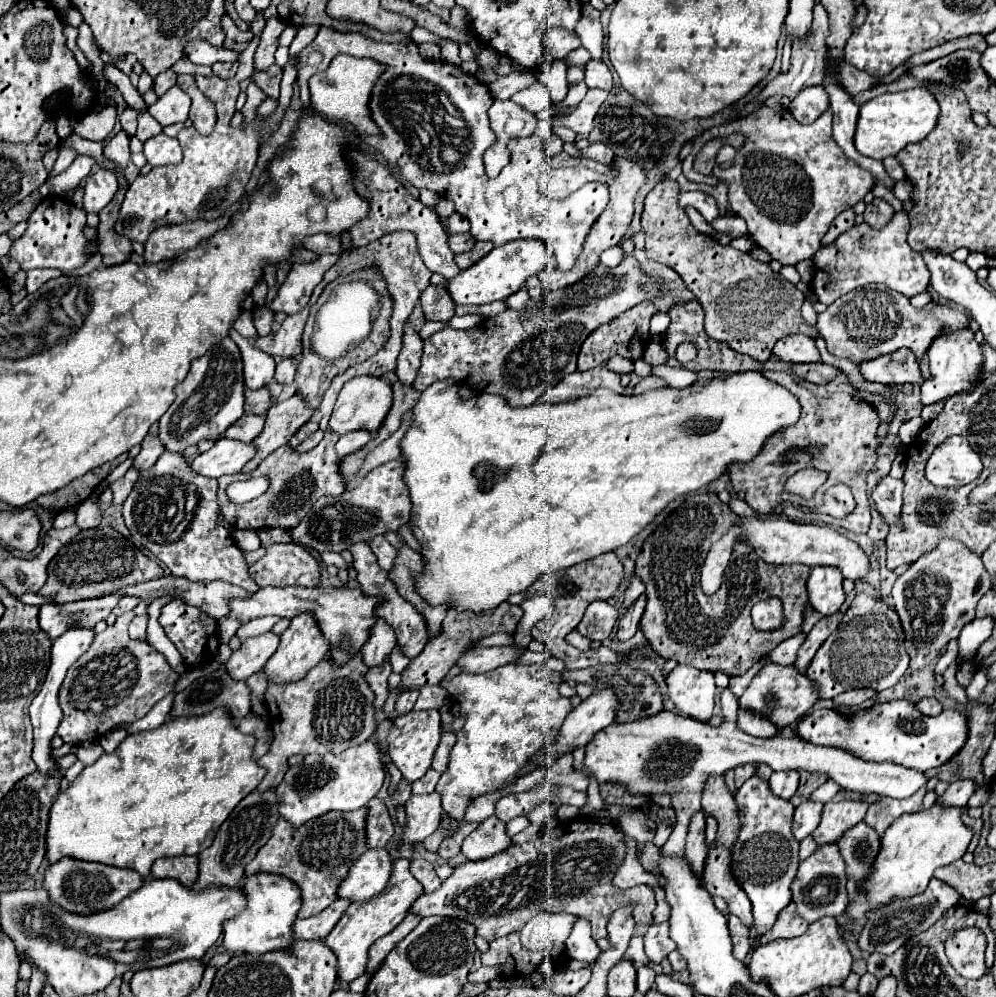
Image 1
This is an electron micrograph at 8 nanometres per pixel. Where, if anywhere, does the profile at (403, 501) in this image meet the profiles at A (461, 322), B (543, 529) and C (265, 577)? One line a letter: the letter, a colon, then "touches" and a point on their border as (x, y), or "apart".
A: apart
B: touches (407, 489)
C: touches (300, 544)

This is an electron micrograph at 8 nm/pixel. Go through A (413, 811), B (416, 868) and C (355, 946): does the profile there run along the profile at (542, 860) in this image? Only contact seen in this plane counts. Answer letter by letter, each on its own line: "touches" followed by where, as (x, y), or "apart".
A: apart
B: touches (435, 889)
C: touches (413, 902)

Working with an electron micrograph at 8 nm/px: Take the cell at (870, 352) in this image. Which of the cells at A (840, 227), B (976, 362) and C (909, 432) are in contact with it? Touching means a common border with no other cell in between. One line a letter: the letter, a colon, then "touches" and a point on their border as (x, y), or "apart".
A: apart
B: touches (944, 334)
C: apart

